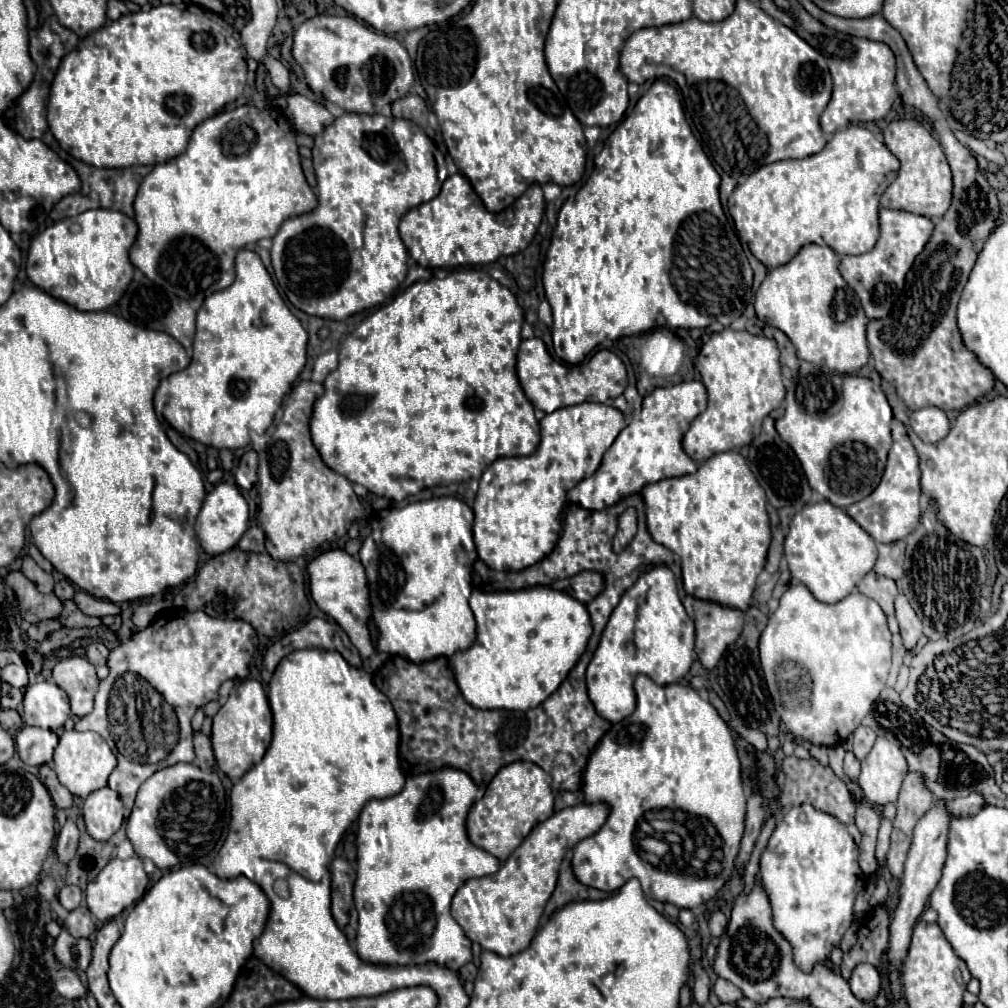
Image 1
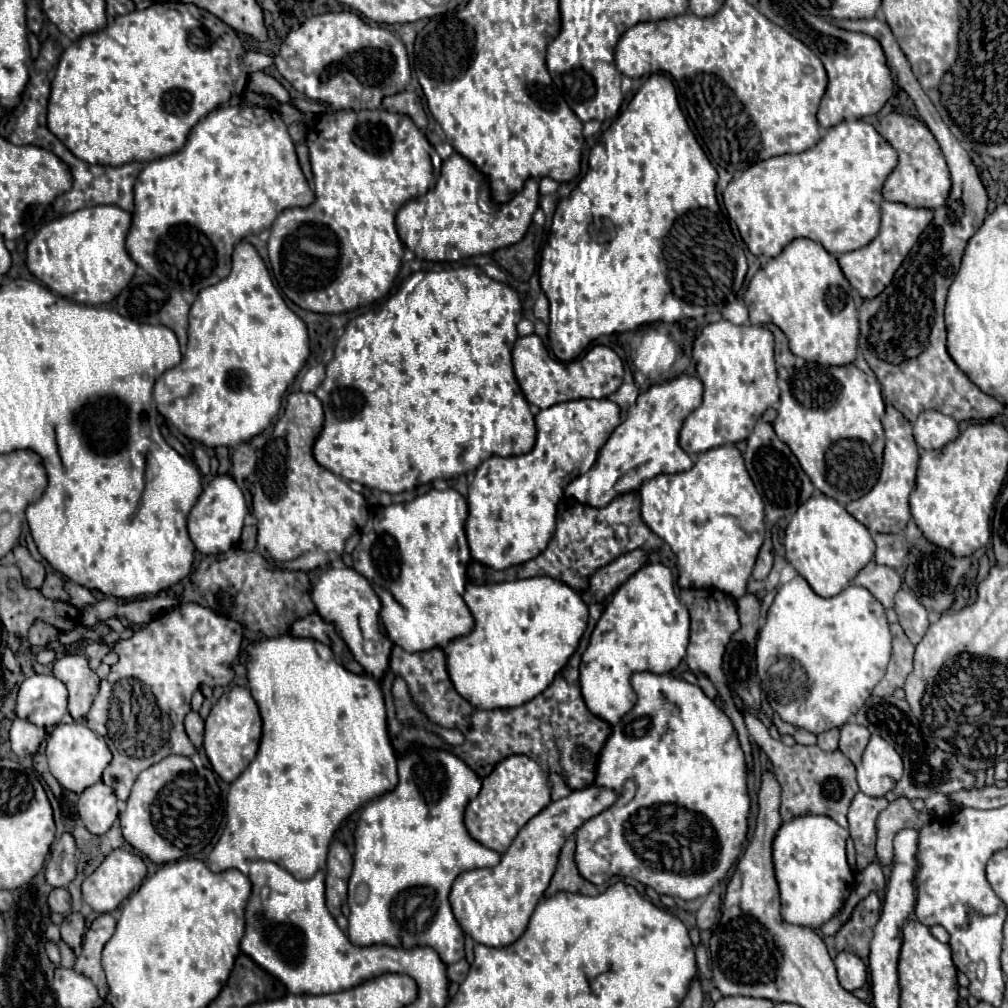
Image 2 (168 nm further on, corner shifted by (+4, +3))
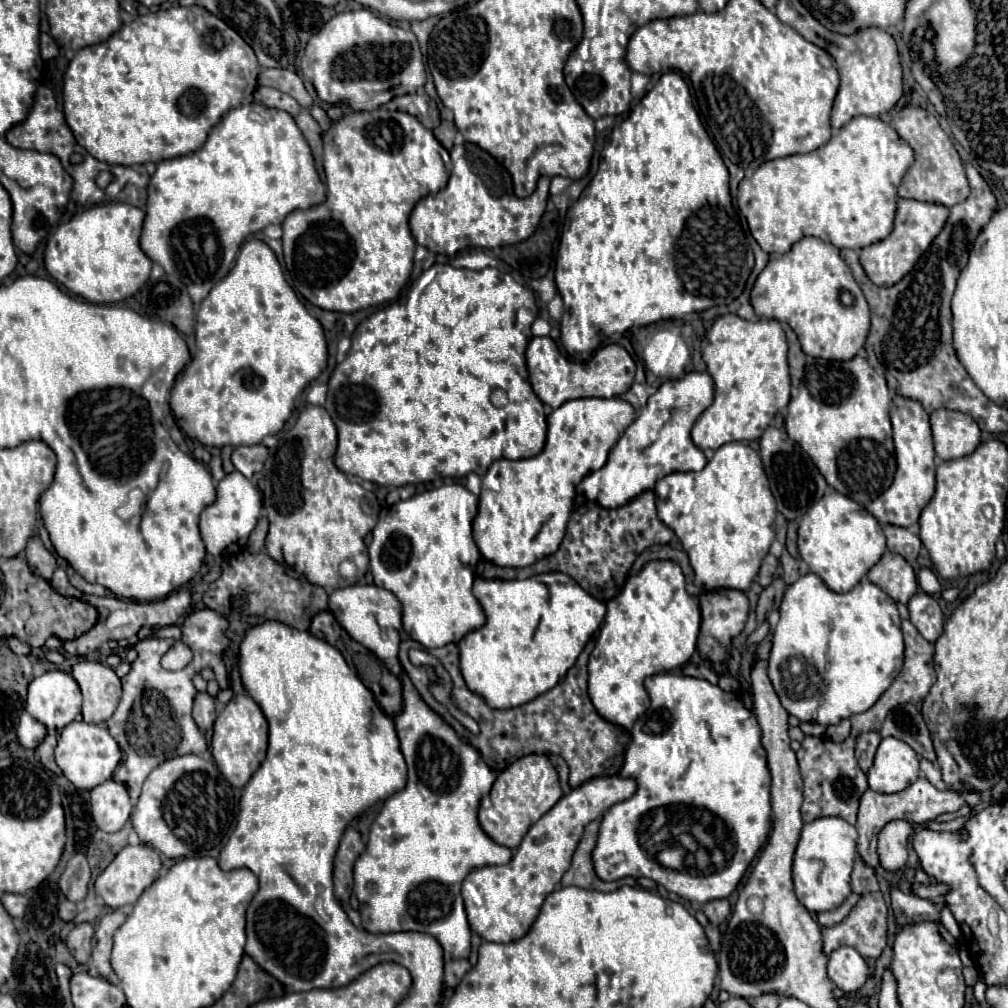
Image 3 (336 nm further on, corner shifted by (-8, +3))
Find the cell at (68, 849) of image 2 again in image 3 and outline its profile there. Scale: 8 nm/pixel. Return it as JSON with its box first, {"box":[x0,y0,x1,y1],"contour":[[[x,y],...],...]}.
{"box":[58,852,90,902],"contour":[[[76,852],[68,860],[68,864],[66,864],[66,868],[64,868],[62,876],[60,876],[60,882],[58,882],[60,884],[60,890],[64,892],[64,896],[68,900],[82,902],[84,896],[86,896],[88,882],[90,882],[90,866],[88,866],[88,860],[86,860],[86,856],[82,852]]]}

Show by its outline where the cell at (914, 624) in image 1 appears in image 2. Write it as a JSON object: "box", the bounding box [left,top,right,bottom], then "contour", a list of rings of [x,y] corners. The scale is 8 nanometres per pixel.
{"box":[894,590,928,644],"contour":[[[900,590],[896,594],[894,610],[898,614],[898,624],[904,628],[910,642],[918,644],[922,640],[922,636],[926,634],[926,628],[928,628],[928,612],[926,612],[926,608],[910,592]]]}

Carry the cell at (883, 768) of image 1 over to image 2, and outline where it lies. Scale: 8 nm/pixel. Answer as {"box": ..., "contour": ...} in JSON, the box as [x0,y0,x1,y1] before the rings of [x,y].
{"box":[858,736,902,796],"contour":[[[872,736],[858,766],[860,792],[866,796],[886,796],[902,778],[902,770],[902,758],[894,746],[880,736]]]}

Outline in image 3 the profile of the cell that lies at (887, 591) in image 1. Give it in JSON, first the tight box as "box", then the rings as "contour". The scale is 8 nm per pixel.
{"box":[868,552,918,604],"contour":[[[886,552],[880,562],[870,568],[868,580],[880,586],[894,602],[906,604],[916,592],[918,592],[918,582],[912,566],[898,554]]]}

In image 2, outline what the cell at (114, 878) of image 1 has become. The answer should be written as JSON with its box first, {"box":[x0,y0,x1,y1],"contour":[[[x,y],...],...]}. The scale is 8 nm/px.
{"box":[82,850,146,914],"contour":[[[112,850],[104,862],[94,870],[94,874],[90,874],[84,882],[82,882],[82,898],[92,906],[94,912],[104,914],[104,912],[112,912],[134,888],[138,888],[142,884],[146,876],[146,864],[142,862],[142,858],[134,852],[128,850]]]}

